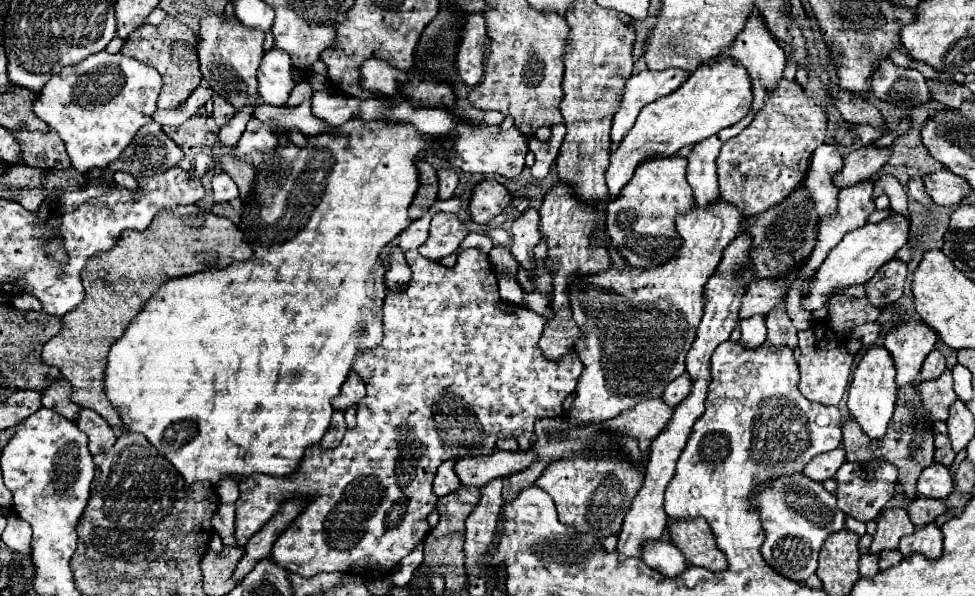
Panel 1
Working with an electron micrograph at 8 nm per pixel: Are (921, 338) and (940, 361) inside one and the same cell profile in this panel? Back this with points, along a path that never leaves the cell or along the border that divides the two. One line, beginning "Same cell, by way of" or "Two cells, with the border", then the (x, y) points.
Two cells, with the border (920, 380), (922, 364), (928, 357), (928, 354), (935, 349)

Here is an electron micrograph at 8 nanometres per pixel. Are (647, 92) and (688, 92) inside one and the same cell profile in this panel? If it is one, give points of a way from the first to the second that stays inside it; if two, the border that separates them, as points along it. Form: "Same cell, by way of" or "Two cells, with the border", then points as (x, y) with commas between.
Two cells, with the border (622, 141), (636, 123), (642, 108), (646, 104), (651, 104), (654, 100), (659, 100), (675, 92), (690, 78), (691, 73)

